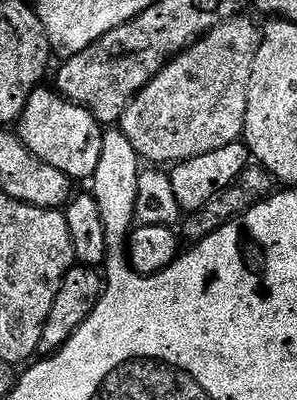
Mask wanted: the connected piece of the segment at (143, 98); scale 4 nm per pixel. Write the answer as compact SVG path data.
M246 16L229 18L216 28L209 30L201 40L177 54L128 104L120 128L132 148L136 148L139 159L150 164L177 164L204 156L204 152L216 152L224 144L232 144L242 138L248 108L248 84L252 76L252 60L260 41L260 30L246 19Z

